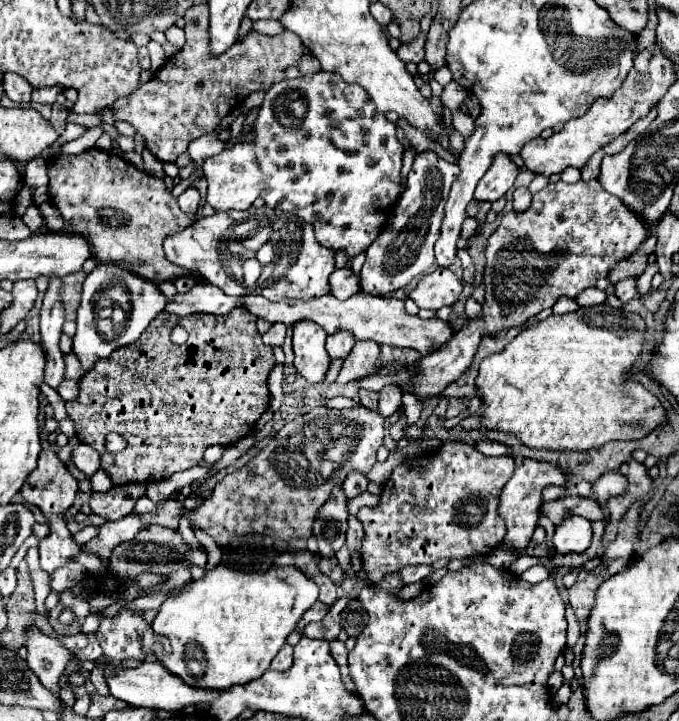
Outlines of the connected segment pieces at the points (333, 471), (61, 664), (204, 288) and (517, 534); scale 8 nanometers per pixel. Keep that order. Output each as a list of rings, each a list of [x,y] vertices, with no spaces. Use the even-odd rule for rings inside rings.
[[[361,405],[351,409],[329,409],[329,407],[315,407],[305,415],[295,417],[293,421],[285,423],[277,431],[277,435],[269,437],[269,443],[251,459],[245,467],[225,475],[213,489],[213,493],[195,509],[185,509],[185,517],[191,523],[191,529],[201,529],[217,543],[227,545],[235,535],[267,535],[271,539],[295,539],[295,537],[311,537],[315,513],[329,501],[335,487],[341,487],[351,471],[359,471],[367,475],[377,461],[377,449],[383,445],[383,427],[385,419],[371,409]]]
[[[27,627],[25,629],[25,649],[27,649],[27,665],[31,671],[39,677],[43,687],[53,691],[55,695],[59,693],[59,677],[65,671],[67,661],[71,659],[71,653],[55,639],[45,635],[37,627]]]
[[[197,283],[189,293],[177,293],[167,301],[167,311],[175,315],[189,313],[211,313],[211,315],[227,315],[233,309],[241,307],[241,297],[225,295],[219,287],[209,283]]]
[[[523,459],[521,467],[515,469],[513,477],[501,491],[501,503],[499,503],[499,513],[505,519],[507,525],[507,535],[505,543],[511,543],[517,549],[523,549],[531,543],[531,535],[537,527],[539,519],[539,501],[541,501],[541,491],[547,485],[567,485],[571,479],[571,473],[561,469],[559,465],[547,463],[547,461],[537,461],[537,459]]]

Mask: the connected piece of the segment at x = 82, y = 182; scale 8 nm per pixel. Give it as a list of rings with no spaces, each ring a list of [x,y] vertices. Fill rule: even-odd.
[[[87,149],[81,155],[59,155],[49,161],[49,197],[65,219],[65,233],[81,235],[93,249],[99,263],[121,263],[139,277],[163,283],[183,275],[195,277],[191,271],[169,263],[163,253],[163,241],[171,233],[179,233],[195,223],[195,215],[185,215],[177,199],[167,191],[165,183],[129,165],[113,153]]]

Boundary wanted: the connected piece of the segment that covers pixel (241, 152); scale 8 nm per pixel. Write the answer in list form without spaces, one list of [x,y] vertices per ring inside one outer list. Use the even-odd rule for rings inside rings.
[[[249,129],[247,133],[241,135],[241,139],[229,147],[223,149],[219,155],[213,155],[209,159],[205,159],[203,163],[203,173],[205,179],[209,183],[207,187],[207,203],[217,209],[217,211],[229,211],[229,209],[249,209],[253,205],[253,201],[261,195],[261,171],[255,165],[255,151],[253,151],[253,131]]]

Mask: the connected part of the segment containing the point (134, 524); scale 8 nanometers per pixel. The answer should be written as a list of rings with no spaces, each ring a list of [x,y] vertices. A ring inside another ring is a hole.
[[[127,515],[115,523],[105,523],[101,527],[101,533],[89,541],[89,549],[107,561],[113,547],[117,547],[123,541],[131,541],[143,527],[145,525],[133,515]]]

